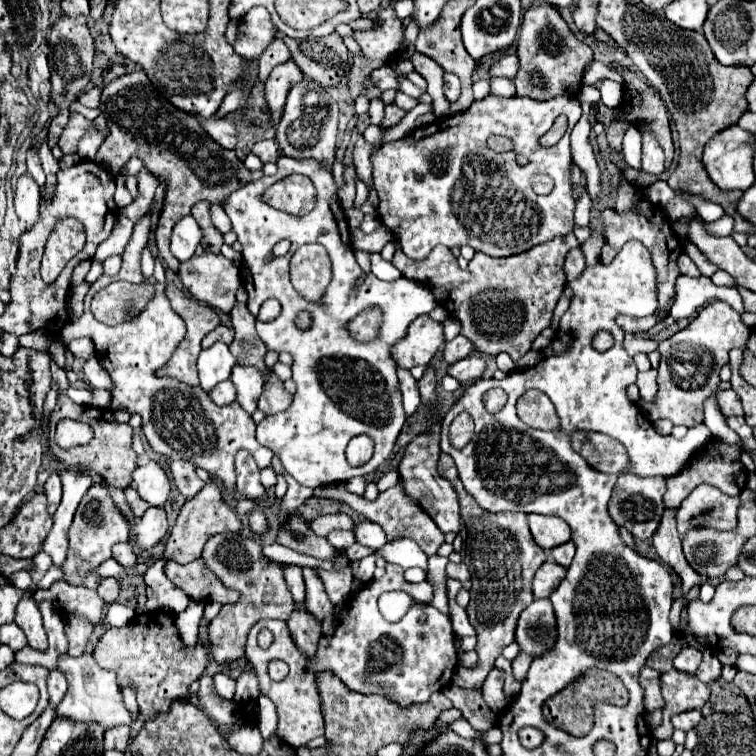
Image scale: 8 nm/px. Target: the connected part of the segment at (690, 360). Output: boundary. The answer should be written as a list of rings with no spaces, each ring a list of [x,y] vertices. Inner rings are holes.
[[[727,302],[707,304],[699,316],[681,332],[657,346],[661,354],[657,384],[659,390],[651,402],[639,400],[639,408],[647,420],[655,422],[667,418],[673,424],[697,426],[703,422],[703,402],[719,386],[719,372],[729,362],[731,348],[743,348],[749,338],[749,328],[743,324],[741,316]]]

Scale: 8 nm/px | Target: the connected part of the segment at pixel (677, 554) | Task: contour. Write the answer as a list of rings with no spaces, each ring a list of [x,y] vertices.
[[[665,510],[661,526],[655,532],[655,536],[653,536],[653,546],[655,546],[657,554],[659,554],[659,558],[665,564],[669,564],[675,570],[675,574],[679,576],[683,594],[687,594],[693,586],[701,586],[703,584],[701,576],[697,576],[697,572],[693,572],[693,568],[689,568],[689,564],[687,564],[687,560],[683,556],[681,538],[679,538],[677,528],[675,528],[673,512]]]

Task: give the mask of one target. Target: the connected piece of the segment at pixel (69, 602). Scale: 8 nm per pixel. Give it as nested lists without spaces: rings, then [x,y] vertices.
[[[57,582],[49,590],[37,590],[33,598],[37,604],[43,598],[53,600],[53,606],[61,614],[81,614],[87,616],[93,624],[99,624],[105,614],[105,602],[97,596],[95,590],[85,586],[71,586],[67,582]]]

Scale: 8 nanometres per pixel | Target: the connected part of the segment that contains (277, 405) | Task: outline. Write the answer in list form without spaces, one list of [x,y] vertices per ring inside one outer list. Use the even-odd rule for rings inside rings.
[[[269,368],[269,384],[259,398],[259,410],[265,414],[275,414],[279,410],[287,410],[293,402],[293,394],[283,388],[283,380]]]

